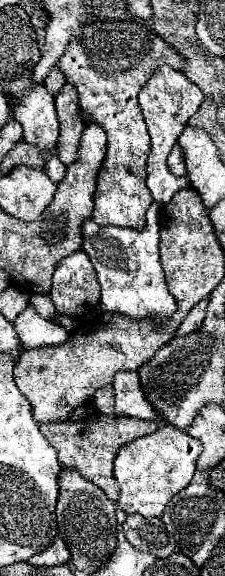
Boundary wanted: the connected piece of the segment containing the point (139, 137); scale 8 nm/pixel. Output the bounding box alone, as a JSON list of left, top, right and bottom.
[58,19,184,231]

